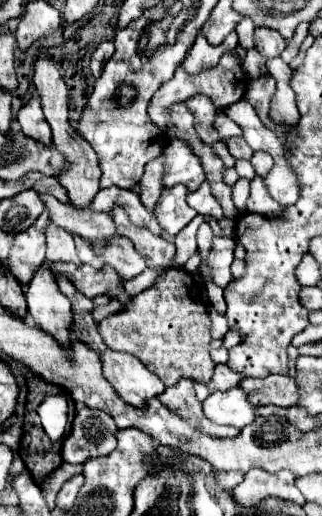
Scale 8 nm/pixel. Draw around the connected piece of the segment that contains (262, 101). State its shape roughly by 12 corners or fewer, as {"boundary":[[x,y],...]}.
{"boundary":[[274,77],[250,79],[246,101],[250,101],[264,125],[270,99],[275,93]]}

